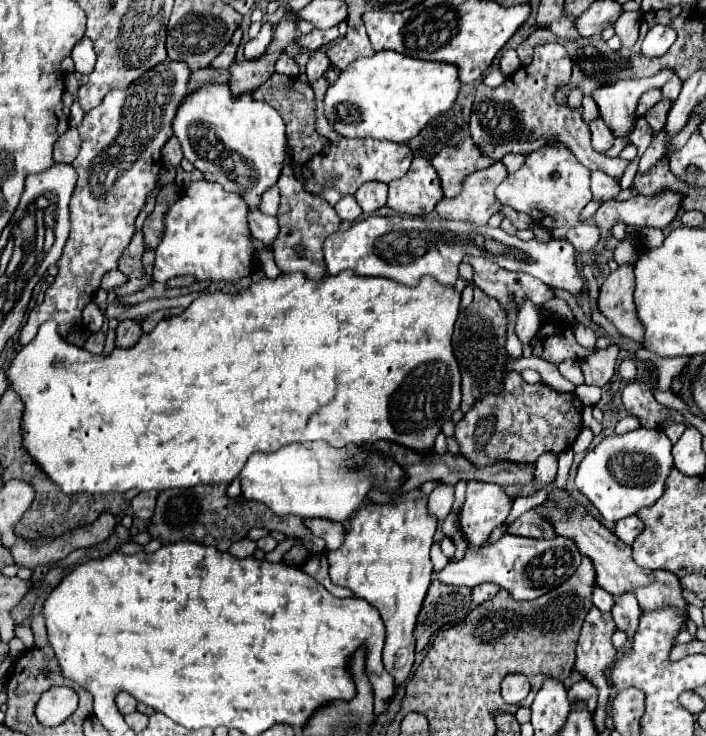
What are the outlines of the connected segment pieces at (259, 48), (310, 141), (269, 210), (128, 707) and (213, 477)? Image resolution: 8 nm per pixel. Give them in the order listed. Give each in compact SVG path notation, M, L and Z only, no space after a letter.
M270 21L262 23L262 29L260 29L258 37L256 37L256 39L250 39L250 41L246 43L246 47L244 47L244 59L248 59L248 61L260 59L262 53L268 49L268 45L270 45L270 41L272 41L273 33L274 27Z
M274 73L266 83L262 83L262 87L258 87L254 93L254 99L266 101L270 103L280 117L284 119L286 125L286 135L288 135L288 143L292 147L292 159L298 165L304 165L312 155L320 153L324 149L324 145L328 143L328 139L324 139L322 135L316 133L316 99L314 99L314 91L308 83L300 83L298 79L290 79L286 75Z
M273 186L262 195L258 209L267 215L276 216L280 204L280 191L277 186Z
M120 693L120 695L116 697L116 705L118 705L118 711L120 711L122 715L130 715L130 713L136 711L136 699L130 697L128 693Z
M350 271L338 275L326 275L320 281L310 281L302 273L280 275L278 279L262 279L252 283L238 295L214 293L198 297L182 315L162 319L150 333L144 333L130 349L114 349L110 355L86 353L86 349L68 343L60 333L56 321L46 321L38 335L22 347L22 351L8 365L8 381L24 403L22 415L22 439L34 459L34 463L54 481L62 493L124 493L128 489L138 491L166 491L174 487L194 487L208 483L230 483L240 475L246 461L254 453L274 453L284 445L296 441L326 439L334 447L346 443L366 445L378 439L388 439L416 451L428 451L434 447L434 439L448 419L460 407L460 371L452 353L452 331L458 317L460 293L454 287L446 287L426 277L416 287L398 285L382 277L358 277Z

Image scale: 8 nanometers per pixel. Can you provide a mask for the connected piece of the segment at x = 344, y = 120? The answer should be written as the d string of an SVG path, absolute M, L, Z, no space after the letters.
M380 51L346 67L324 97L330 125L344 137L374 137L406 143L416 137L436 115L448 111L460 91L454 65L440 61L418 61L402 53Z

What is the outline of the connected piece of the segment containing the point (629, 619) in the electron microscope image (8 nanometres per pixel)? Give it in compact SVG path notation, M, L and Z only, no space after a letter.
M622 595L616 599L616 605L612 609L612 617L614 617L614 623L620 631L626 633L628 641L632 641L634 633L638 631L638 621L640 621L640 607L638 607L638 601L634 595Z

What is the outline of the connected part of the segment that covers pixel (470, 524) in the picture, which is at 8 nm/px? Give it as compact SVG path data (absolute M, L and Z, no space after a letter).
M468 481L466 501L460 511L460 529L470 545L482 545L494 527L510 515L514 499L496 483Z

